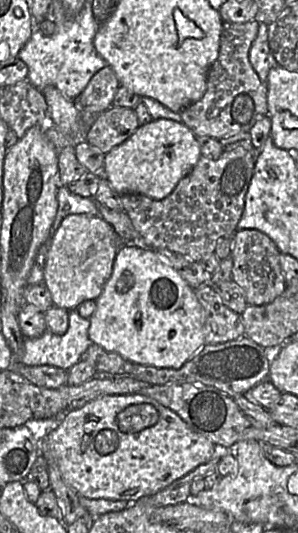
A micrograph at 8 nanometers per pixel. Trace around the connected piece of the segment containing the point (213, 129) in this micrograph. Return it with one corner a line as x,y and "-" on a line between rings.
256,20
246,23
224,22
219,55
208,72
206,92
199,101
179,113
181,123
190,128
195,136
209,136
220,140
241,132
249,132
259,120
268,115
267,83
260,80
249,61
249,50
256,38
258,25

